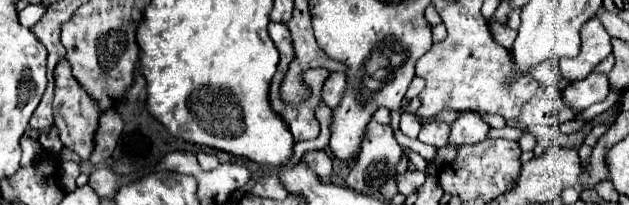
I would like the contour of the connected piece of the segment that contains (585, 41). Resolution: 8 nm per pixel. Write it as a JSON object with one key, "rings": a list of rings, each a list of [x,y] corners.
{"rings":[[[598,16],[590,18],[580,30],[581,50],[576,58],[562,58],[560,72],[568,82],[586,78],[606,56],[612,54],[612,40]]]}

